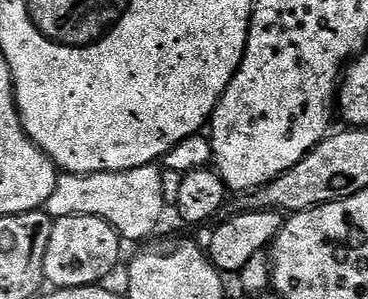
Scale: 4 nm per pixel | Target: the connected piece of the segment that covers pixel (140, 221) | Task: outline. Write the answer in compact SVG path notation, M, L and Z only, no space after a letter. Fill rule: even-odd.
M157 164L139 166L122 172L96 172L80 176L74 172L58 175L55 190L47 198L44 211L54 220L72 216L103 218L121 235L122 241L145 240L165 216L165 180ZM162 176L162 177L161 177Z

